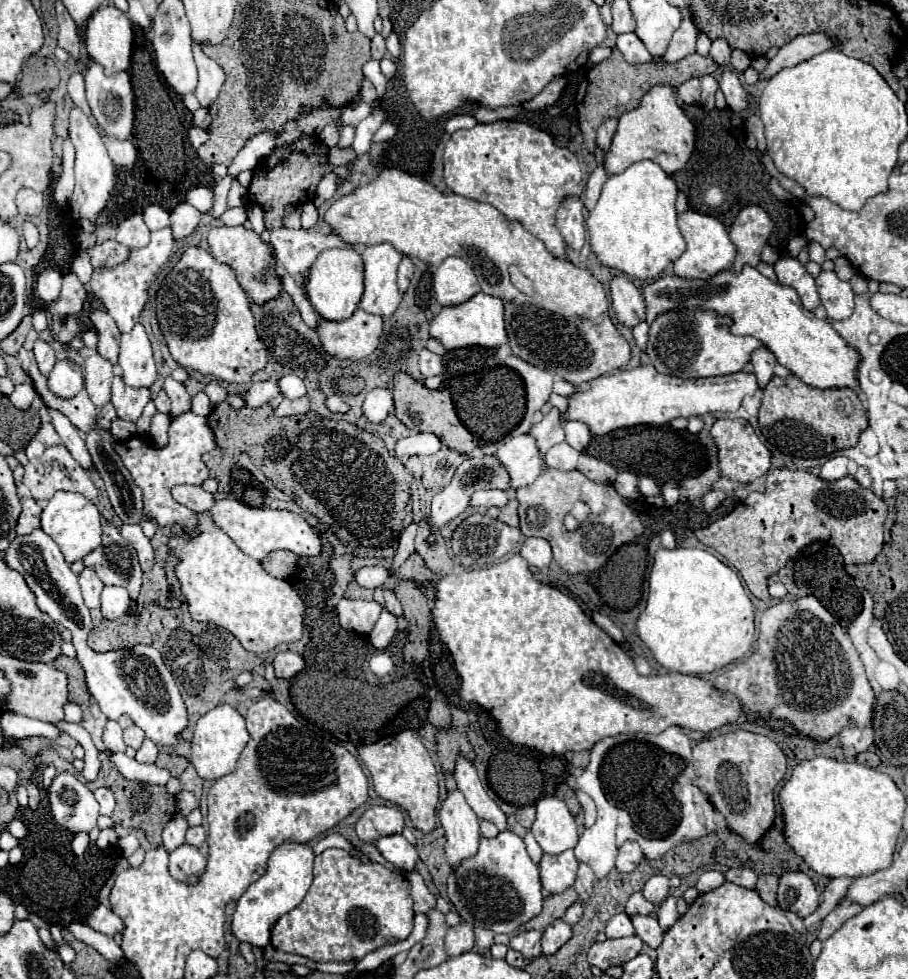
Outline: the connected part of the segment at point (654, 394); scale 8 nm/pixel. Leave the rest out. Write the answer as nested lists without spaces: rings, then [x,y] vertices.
[[[641,365],[629,371],[617,371],[591,381],[589,389],[569,397],[569,409],[563,419],[577,419],[589,425],[593,435],[607,435],[631,425],[667,425],[675,417],[693,417],[707,413],[737,411],[743,397],[757,391],[755,375],[743,371],[707,379],[679,379],[661,375],[653,365]]]

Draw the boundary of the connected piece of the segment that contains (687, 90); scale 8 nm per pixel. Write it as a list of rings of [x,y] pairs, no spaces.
[[[693,77],[693,79],[687,79],[685,83],[681,83],[677,89],[677,97],[685,105],[697,103],[699,101],[699,79]]]

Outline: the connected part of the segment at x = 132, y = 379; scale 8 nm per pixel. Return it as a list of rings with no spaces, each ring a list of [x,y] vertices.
[[[137,323],[129,333],[121,335],[119,367],[123,369],[123,381],[131,387],[151,387],[157,379],[151,343],[141,323]]]

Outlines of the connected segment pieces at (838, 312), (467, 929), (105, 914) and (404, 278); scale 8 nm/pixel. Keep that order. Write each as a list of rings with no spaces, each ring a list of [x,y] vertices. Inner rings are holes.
[[[821,271],[817,277],[821,303],[829,319],[847,319],[853,311],[853,289],[833,271]]]
[[[461,921],[459,925],[449,927],[449,931],[445,935],[445,951],[447,951],[449,957],[463,955],[463,953],[471,951],[473,945],[475,945],[475,935],[473,935],[471,925]]]
[[[99,905],[87,919],[87,923],[99,931],[99,933],[105,933],[105,935],[117,935],[117,933],[123,933],[125,925],[123,925],[123,919],[117,917],[111,907],[105,907],[105,905]]]
[[[403,257],[401,263],[399,263],[399,271],[397,271],[397,287],[399,287],[401,293],[407,291],[411,275],[413,275],[413,263],[411,263],[409,257]]]

